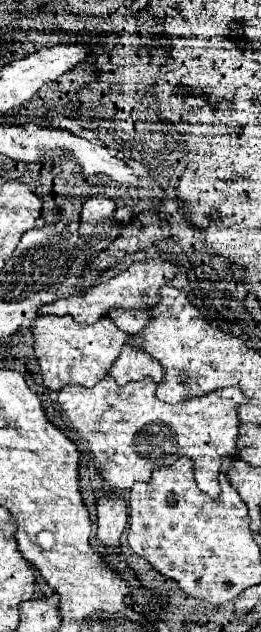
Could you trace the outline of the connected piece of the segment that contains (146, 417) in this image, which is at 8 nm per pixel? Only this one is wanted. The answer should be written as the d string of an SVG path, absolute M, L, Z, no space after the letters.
M107 374L93 388L63 386L59 390L59 406L87 442L107 494L129 490L135 482L149 482L155 468L169 466L179 456L189 456L193 460L195 480L199 480L199 490L217 498L221 492L217 480L221 458L235 456L235 440L239 434L235 406L245 402L241 388L217 388L179 404L165 404L155 398L155 386L149 376L119 386L113 376Z

